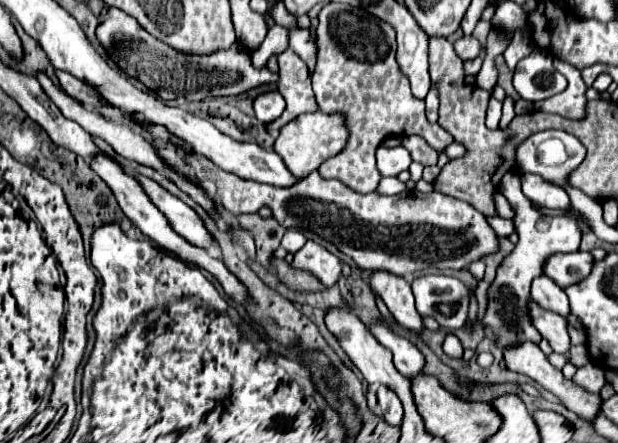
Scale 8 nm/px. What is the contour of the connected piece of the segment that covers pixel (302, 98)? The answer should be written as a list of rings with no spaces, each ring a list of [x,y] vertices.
[[[289,48],[278,56],[277,61],[279,65],[277,89],[287,101],[287,109],[277,121],[267,125],[271,137],[277,137],[279,129],[293,121],[295,117],[299,117],[301,113],[315,113],[319,109],[311,89],[311,73],[301,57]]]

